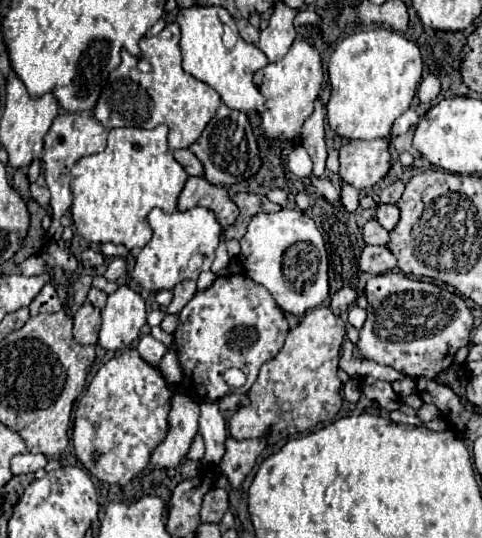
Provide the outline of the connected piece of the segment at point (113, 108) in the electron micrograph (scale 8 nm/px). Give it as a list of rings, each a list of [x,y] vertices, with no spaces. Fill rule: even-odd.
[[[169,23],[159,35],[143,37],[141,49],[145,59],[153,65],[149,73],[141,73],[137,69],[137,59],[127,51],[121,53],[121,65],[111,73],[107,87],[101,91],[101,97],[95,107],[95,117],[107,129],[115,127],[143,127],[153,129],[161,123],[169,127],[169,149],[185,149],[205,129],[205,125],[215,115],[221,105],[219,93],[203,81],[197,81],[189,73],[181,69],[181,53],[179,53],[179,25]]]

